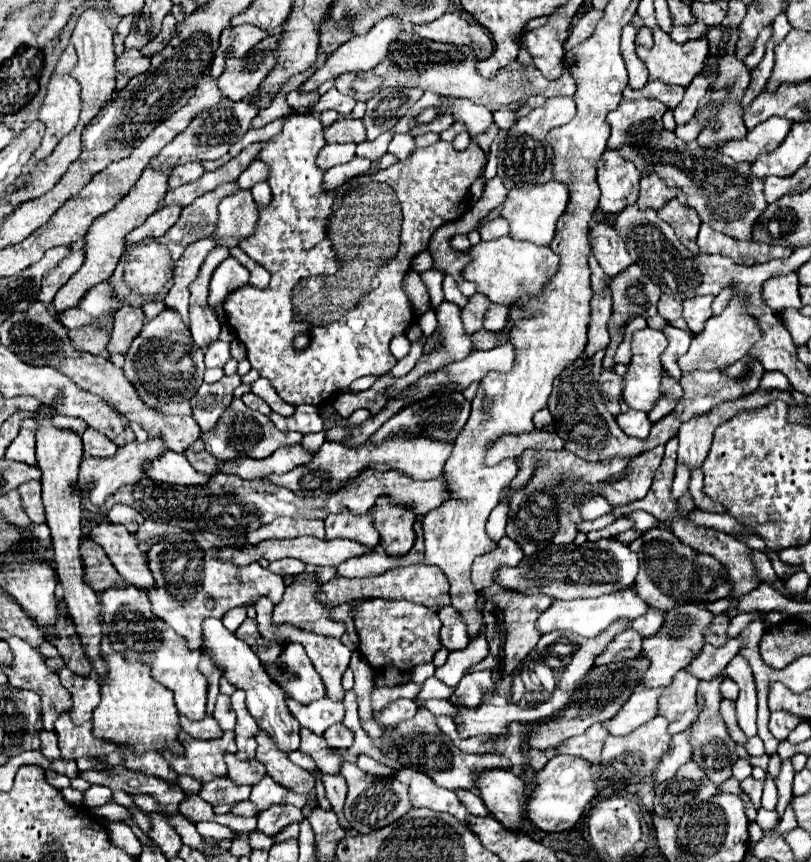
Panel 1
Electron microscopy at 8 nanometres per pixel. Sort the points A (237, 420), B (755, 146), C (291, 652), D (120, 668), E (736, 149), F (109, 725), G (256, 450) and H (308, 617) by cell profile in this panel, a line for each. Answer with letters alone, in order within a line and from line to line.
A G
B E
C
D F
H

